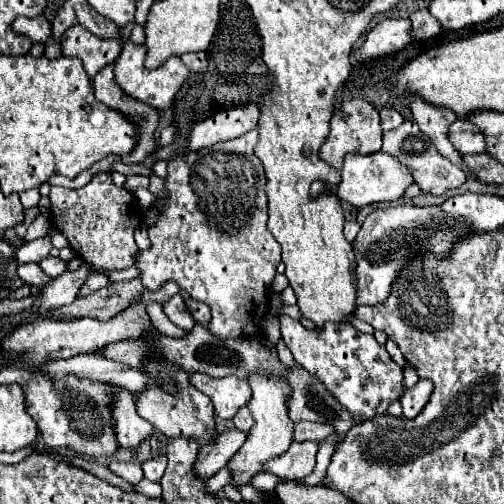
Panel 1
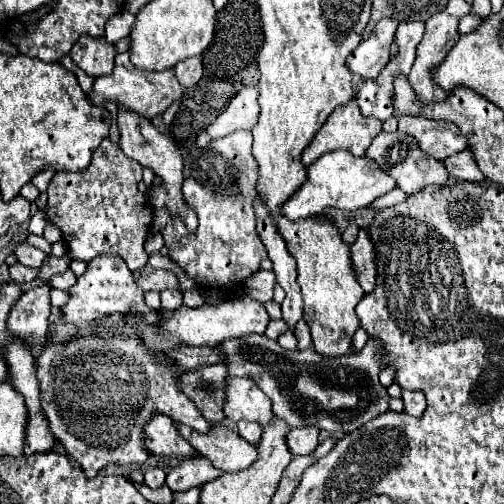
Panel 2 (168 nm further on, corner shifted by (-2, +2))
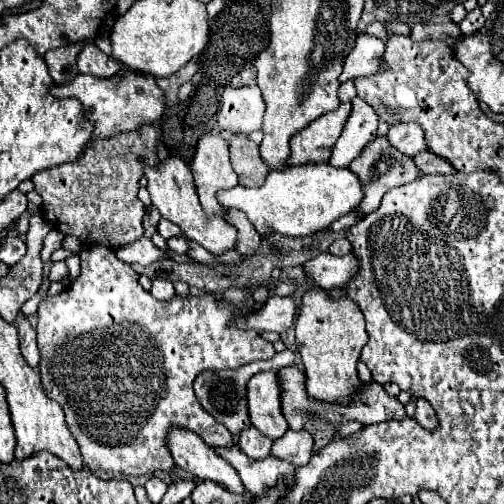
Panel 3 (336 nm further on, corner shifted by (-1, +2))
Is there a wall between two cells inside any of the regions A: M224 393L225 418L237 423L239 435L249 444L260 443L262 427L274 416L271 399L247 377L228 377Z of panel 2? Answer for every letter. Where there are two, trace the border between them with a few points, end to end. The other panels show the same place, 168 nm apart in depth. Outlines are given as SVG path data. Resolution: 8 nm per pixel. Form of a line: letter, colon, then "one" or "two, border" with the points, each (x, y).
A: two, border (236, 422), (240, 419), (247, 419), (258, 423), (261, 427)

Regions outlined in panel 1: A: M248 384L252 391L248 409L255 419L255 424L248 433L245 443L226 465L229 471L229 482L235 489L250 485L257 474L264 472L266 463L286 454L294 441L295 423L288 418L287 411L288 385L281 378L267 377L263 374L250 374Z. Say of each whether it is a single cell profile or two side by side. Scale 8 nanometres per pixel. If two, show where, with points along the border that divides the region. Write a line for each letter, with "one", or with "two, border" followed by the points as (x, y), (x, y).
A: one

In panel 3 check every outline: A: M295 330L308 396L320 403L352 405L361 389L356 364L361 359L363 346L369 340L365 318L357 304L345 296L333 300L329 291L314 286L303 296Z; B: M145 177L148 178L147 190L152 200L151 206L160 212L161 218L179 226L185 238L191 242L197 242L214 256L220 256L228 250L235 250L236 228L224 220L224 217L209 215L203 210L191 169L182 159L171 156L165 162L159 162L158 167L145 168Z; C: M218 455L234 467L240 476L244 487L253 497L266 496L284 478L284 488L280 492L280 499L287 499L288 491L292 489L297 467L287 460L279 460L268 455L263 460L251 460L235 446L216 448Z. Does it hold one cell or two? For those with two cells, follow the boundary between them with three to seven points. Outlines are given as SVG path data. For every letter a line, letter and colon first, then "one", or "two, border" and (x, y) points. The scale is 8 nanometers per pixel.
A: one
B: one
C: one

